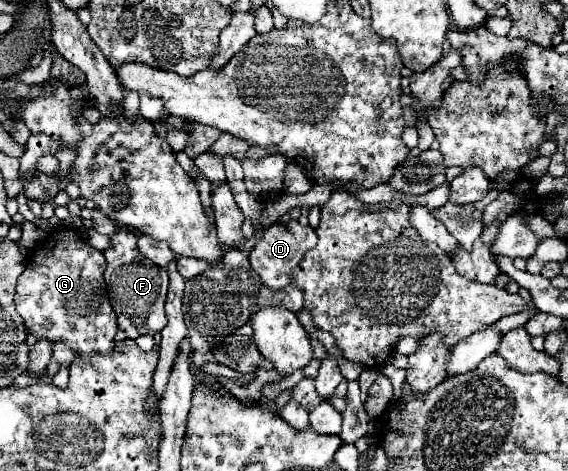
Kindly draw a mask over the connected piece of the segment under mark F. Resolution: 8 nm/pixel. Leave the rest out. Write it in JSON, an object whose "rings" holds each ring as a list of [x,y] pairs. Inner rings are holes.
{"rings":[[[117,231],[111,237],[111,247],[103,253],[107,259],[105,269],[105,285],[109,293],[109,301],[113,305],[113,311],[117,313],[117,325],[127,333],[129,339],[137,339],[139,335],[155,335],[165,325],[165,297],[167,297],[167,285],[169,277],[163,267],[153,265],[145,255],[137,249],[137,233],[133,231]]]}

